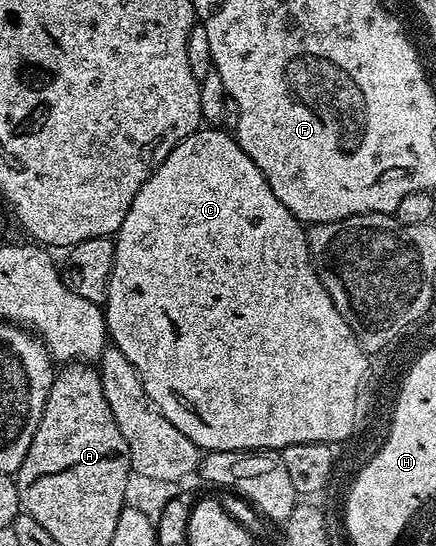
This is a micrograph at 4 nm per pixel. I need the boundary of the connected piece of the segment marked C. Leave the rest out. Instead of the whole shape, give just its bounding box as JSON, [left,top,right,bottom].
[105,126,362,452]

